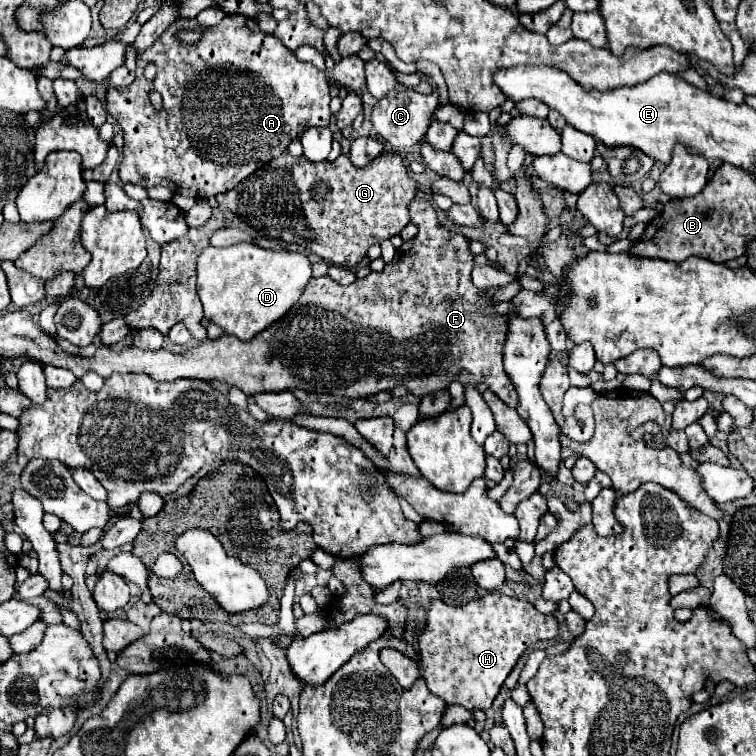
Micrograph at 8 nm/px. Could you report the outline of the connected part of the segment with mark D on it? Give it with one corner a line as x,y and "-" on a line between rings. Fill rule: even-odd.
239,242
227,248
205,248
197,258
197,294
203,304
203,316
221,326
225,334
233,334
241,340
251,340
269,324
279,320
303,294
311,278
311,262
299,252
273,252
263,250
251,242

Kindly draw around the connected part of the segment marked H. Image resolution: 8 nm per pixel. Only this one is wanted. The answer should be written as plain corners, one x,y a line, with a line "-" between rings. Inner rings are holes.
489,592
483,598
475,598
463,606
447,606
441,600
431,600
429,614
417,636
419,662
387,648
381,650
381,662
403,688
411,688
417,678
423,678
427,688
447,704
459,704
471,712
487,712
521,654
537,642
555,642
557,638
559,624
553,614
537,612
535,606
525,598

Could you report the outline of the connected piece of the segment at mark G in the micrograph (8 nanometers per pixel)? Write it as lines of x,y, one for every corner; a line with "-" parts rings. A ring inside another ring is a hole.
289,152
271,160
269,164
255,170
229,192
217,196
219,206
225,206
237,214
245,224
263,232
269,238
283,240
287,244
297,244
307,252
321,256
327,262
357,266
369,246
379,244
385,238
391,238
403,230
409,222
409,204
415,196
417,184
407,176
403,158
397,152
385,152
381,158
375,158
363,168
357,168
349,162
349,156
341,154
335,162
309,162
307,158
291,156

